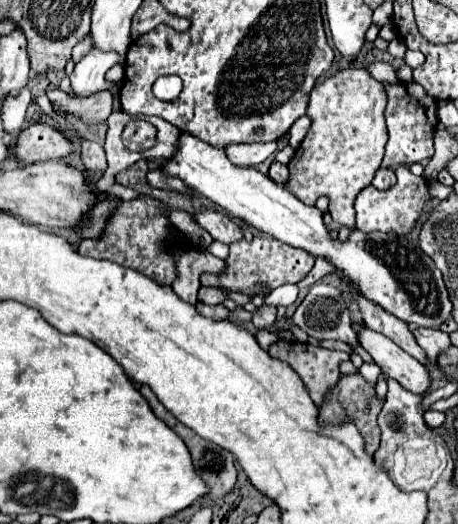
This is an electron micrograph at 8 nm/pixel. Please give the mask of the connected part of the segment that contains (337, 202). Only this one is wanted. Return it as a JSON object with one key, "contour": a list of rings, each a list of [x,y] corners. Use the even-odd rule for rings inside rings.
{"contour":[[[346,67],[316,83],[306,111],[312,125],[288,163],[290,181],[286,189],[306,205],[314,205],[320,195],[328,195],[332,219],[354,229],[354,199],[372,183],[388,141],[384,109],[386,89],[364,67]]]}

